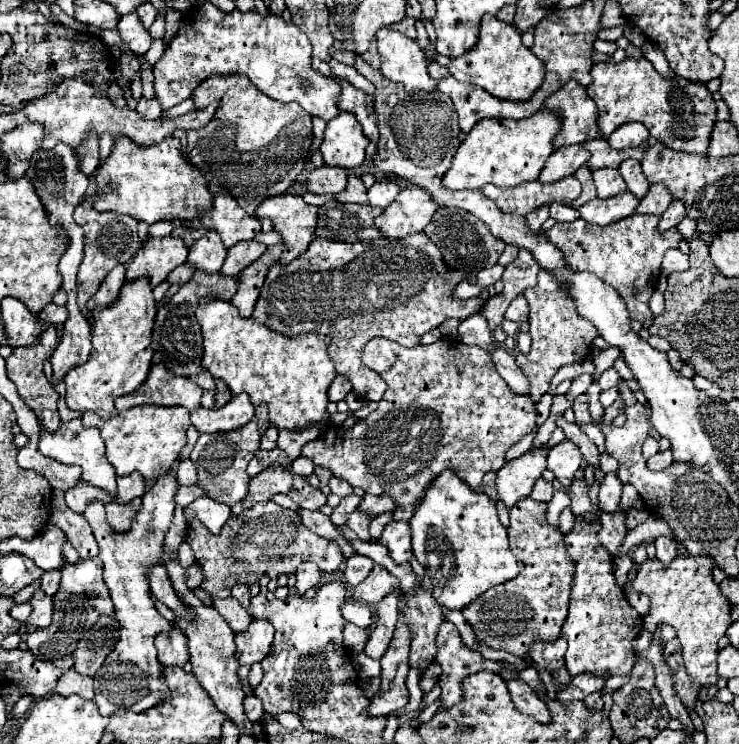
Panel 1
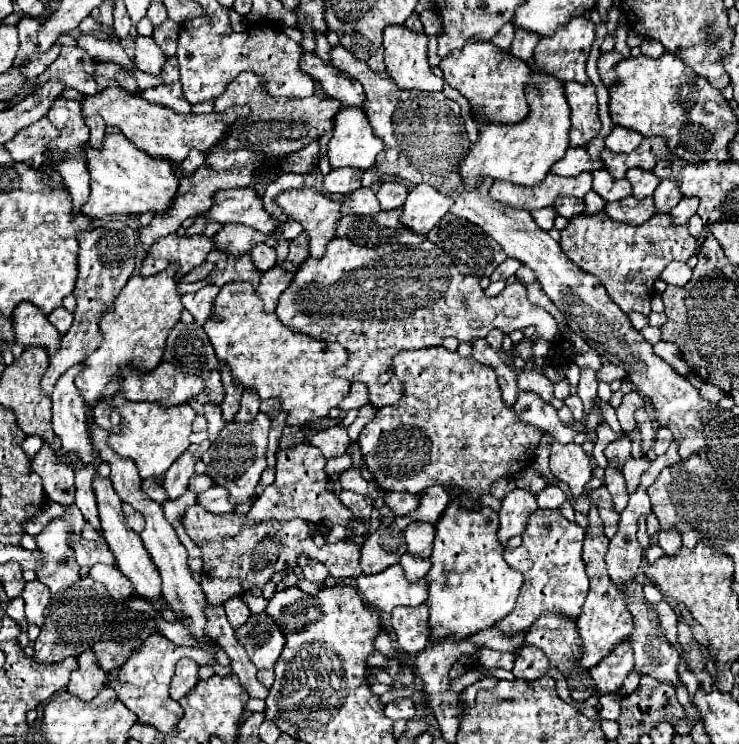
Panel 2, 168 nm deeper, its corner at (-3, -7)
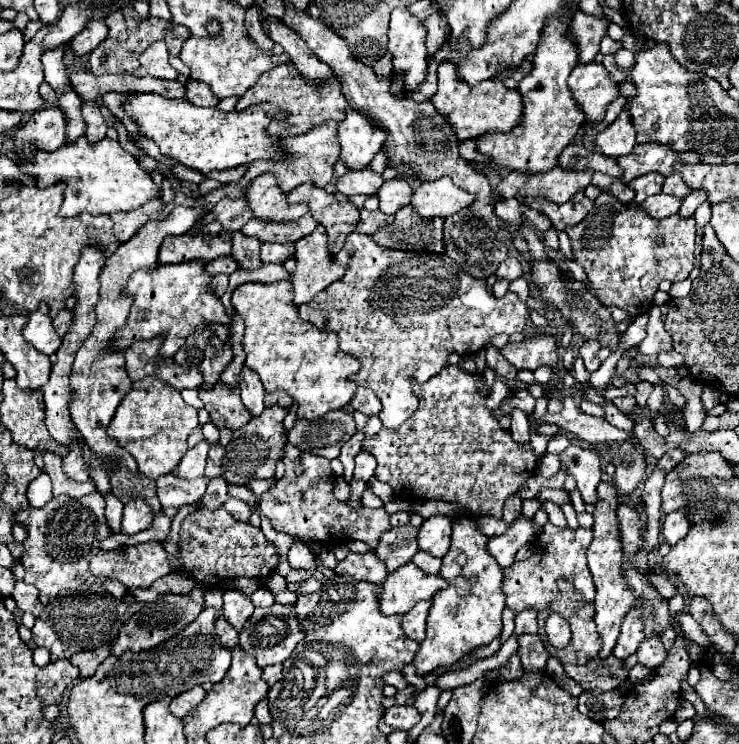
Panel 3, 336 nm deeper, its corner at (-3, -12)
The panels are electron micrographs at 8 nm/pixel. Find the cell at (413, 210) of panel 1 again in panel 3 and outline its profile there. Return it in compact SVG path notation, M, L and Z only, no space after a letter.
M443 176L435 182L421 184L411 198L411 206L415 214L421 218L447 218L461 208L469 206L473 200L471 194L457 188L451 178Z

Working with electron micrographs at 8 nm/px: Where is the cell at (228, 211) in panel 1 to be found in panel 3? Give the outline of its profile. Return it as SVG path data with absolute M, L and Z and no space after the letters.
M273 174L257 176L249 184L243 198L253 218L259 218L263 222L291 222L299 220L307 212L307 204L287 204L287 198L277 188L277 180Z

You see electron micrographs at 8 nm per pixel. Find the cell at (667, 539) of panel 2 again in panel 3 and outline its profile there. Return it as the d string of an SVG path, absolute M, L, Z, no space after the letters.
M671 512L671 514L667 514L661 532L663 532L663 540L669 546L675 546L675 542L685 538L685 534L689 532L689 522L687 522L685 514L683 512Z

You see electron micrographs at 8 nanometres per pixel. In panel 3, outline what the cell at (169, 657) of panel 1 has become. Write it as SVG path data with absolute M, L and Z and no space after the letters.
M195 686L195 688L191 688L191 690L187 690L187 692L179 694L179 696L175 696L171 700L169 708L171 708L171 712L175 716L183 718L187 712L191 712L195 708L195 704L199 704L199 700L203 700L203 696L205 696L205 690L201 686Z

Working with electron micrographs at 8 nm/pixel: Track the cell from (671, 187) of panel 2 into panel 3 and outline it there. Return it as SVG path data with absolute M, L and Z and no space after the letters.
M673 172L671 176L665 178L663 194L671 194L671 196L677 196L677 198L683 200L689 192L691 192L691 188L687 188L687 184L681 180L681 176L677 172Z

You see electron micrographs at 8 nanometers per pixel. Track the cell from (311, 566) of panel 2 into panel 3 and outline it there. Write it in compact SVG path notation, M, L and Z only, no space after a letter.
M295 540L295 544L289 548L287 552L287 560L291 564L291 568L303 568L303 570L317 570L317 562L315 556L311 554L311 550L301 542Z

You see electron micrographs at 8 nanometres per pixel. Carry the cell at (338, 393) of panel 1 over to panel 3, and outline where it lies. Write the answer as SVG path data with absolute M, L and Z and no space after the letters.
M363 386L357 388L357 392L355 392L353 400L349 402L349 406L351 406L353 410L357 410L357 412L363 412L365 416L379 414L379 410L381 410L379 398L377 398L369 388L363 388Z

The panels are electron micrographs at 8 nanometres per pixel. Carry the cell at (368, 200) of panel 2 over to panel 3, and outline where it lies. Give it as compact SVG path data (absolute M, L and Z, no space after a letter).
M363 208L363 210L361 210L359 224L355 226L355 232L371 234L371 232L375 232L377 228L387 226L391 220L393 220L393 216L387 216L387 214L383 214L381 210L365 210L365 208Z

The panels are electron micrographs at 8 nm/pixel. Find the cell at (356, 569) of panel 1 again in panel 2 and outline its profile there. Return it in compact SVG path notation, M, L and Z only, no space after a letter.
M393 525L379 527L367 537L361 549L361 569L365 575L381 573L391 565L397 565L403 553L407 553L403 531Z

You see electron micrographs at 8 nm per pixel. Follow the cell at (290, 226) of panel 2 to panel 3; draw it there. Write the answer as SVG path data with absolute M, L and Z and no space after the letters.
M305 214L297 222L291 224L259 224L259 220L249 220L239 232L251 236L255 240L271 242L271 244L287 244L305 238L311 230L315 230L317 220L311 214Z

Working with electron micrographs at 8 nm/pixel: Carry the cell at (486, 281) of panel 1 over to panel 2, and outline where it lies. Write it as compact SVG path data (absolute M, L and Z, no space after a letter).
M505 259L495 271L493 271L493 275L489 277L491 281L499 281L499 279L509 279L509 277L513 277L515 275L515 271L521 267L521 263L519 261L515 261L515 259Z

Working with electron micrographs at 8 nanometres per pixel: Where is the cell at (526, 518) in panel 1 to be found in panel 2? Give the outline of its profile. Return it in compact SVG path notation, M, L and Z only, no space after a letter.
M539 509L529 517L527 531L523 533L523 545L517 549L507 547L503 555L507 565L515 571L521 571L525 579L515 609L511 615L507 615L507 619L497 623L505 635L525 633L543 611L559 611L577 619L589 591L589 577L581 559L583 537L585 529L567 521L559 509Z

